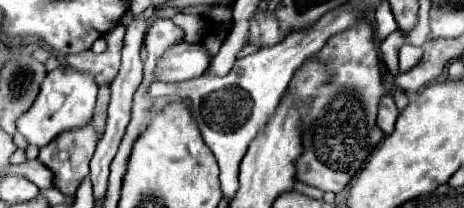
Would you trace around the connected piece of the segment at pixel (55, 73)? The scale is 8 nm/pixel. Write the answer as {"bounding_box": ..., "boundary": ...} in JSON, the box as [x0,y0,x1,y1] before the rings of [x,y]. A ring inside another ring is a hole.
{"bounding_box":[16,66,98,148],"boundary":[[[60,66],[46,74],[46,78],[40,86],[40,94],[36,96],[34,104],[16,122],[18,132],[28,140],[28,144],[42,148],[42,146],[50,144],[58,134],[86,126],[94,114],[96,94],[98,94],[98,86],[96,86],[92,74],[80,72],[72,66]]]}

